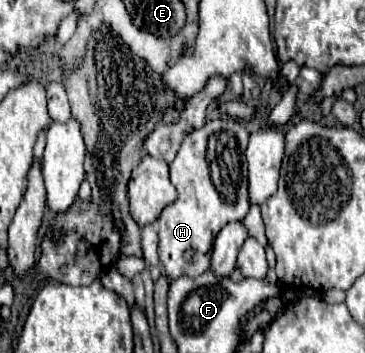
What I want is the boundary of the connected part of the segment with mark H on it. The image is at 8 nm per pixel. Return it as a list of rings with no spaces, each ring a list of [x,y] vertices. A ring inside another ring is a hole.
[[[209,120],[203,128],[191,132],[177,152],[175,160],[169,166],[171,182],[177,188],[177,200],[163,208],[159,216],[159,258],[165,266],[165,272],[171,280],[179,276],[201,276],[211,268],[211,250],[213,240],[217,232],[233,220],[243,220],[249,210],[249,186],[247,186],[247,160],[245,160],[245,148],[247,148],[249,132],[235,120]]]

